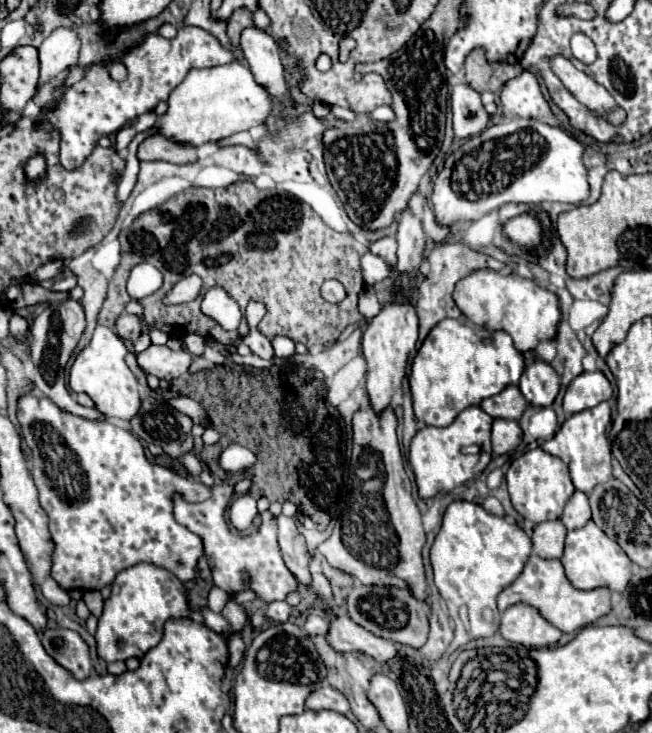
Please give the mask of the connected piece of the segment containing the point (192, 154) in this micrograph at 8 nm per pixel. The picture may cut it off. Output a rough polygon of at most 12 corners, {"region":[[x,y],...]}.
{"region":[[164,136],[138,146],[140,160],[192,164],[198,150]]}

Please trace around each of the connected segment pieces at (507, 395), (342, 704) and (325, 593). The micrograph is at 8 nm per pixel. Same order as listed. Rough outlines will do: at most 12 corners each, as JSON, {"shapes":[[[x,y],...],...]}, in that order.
{"shapes":[[[518,386],[486,398],[480,408],[492,418],[520,420],[526,400]],[[330,686],[306,698],[310,710],[350,712],[348,700]],[[324,574],[312,576],[312,588],[322,600],[332,598],[332,586]]]}

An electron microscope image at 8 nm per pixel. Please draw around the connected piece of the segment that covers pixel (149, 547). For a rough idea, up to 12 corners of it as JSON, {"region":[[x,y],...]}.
{"region":[[44,394],[18,402],[64,590],[140,562],[200,576],[202,540],[150,464],[108,420]]}

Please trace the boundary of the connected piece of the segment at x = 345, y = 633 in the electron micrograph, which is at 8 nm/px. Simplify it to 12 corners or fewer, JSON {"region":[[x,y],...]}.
{"region":[[346,614],[330,620],[326,640],[340,654],[364,652],[380,662],[396,644]]}

